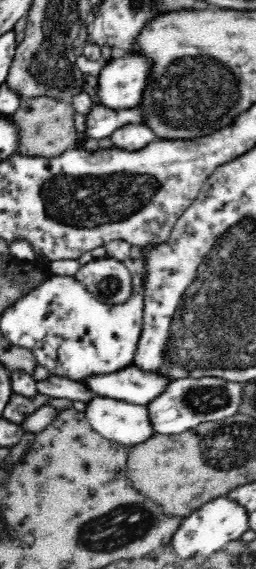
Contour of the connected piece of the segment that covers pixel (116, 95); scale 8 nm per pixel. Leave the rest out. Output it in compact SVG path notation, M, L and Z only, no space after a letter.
M139 53L122 54L104 64L97 80L101 104L113 109L132 109L144 100L153 62Z

